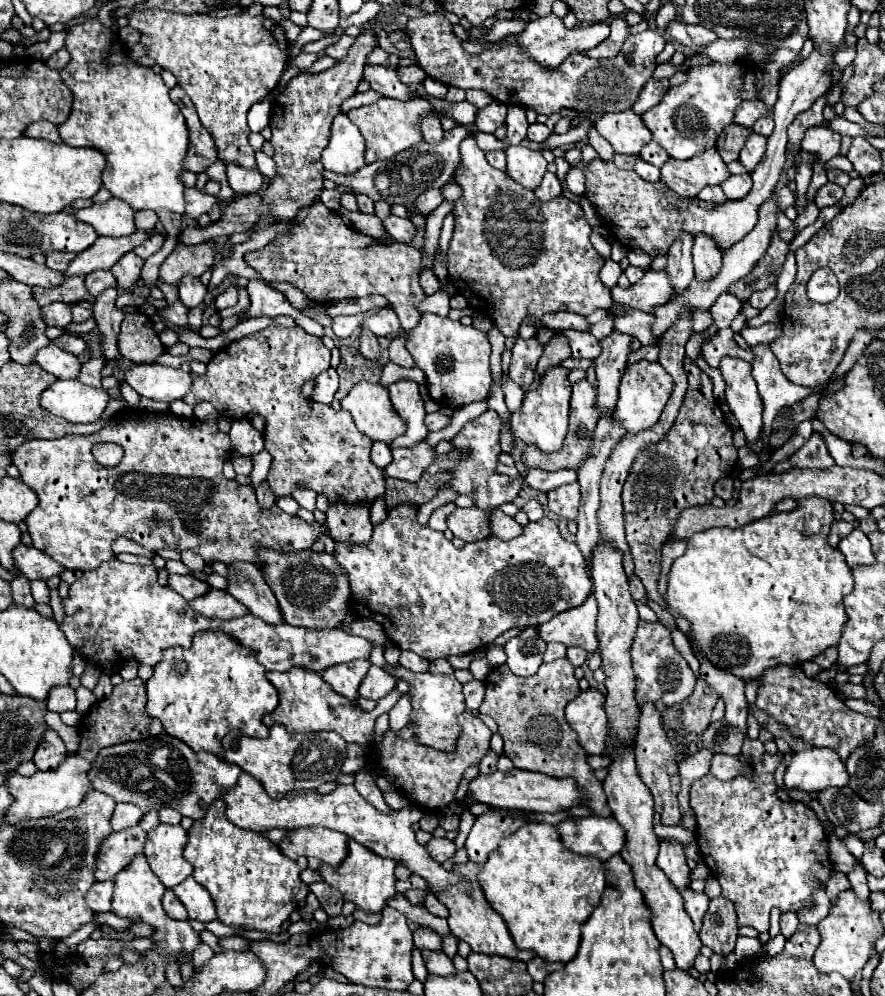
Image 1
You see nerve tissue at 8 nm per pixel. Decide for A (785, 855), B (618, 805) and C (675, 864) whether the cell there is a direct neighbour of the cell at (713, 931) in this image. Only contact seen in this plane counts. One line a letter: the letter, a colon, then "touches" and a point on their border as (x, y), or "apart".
A: touches (733, 908)
B: touches (699, 938)
C: apart

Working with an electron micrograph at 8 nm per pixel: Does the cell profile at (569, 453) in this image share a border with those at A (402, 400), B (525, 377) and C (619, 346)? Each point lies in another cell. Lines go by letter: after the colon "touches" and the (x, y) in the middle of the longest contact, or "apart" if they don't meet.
A: apart
B: apart
C: touches (596, 401)

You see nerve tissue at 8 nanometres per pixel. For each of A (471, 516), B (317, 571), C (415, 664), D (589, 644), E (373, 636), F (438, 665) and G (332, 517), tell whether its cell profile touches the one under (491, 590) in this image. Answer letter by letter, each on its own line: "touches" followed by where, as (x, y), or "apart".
A: touches (478, 540)
B: touches (349, 593)
C: touches (416, 653)
D: touches (565, 610)
E: touches (377, 623)
F: touches (438, 658)
G: touches (361, 542)

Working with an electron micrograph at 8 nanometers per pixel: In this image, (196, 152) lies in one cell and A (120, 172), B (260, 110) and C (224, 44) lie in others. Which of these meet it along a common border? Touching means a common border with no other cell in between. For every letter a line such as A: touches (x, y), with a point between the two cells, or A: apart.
A: touches (185, 125)
B: apart
C: touches (199, 118)

